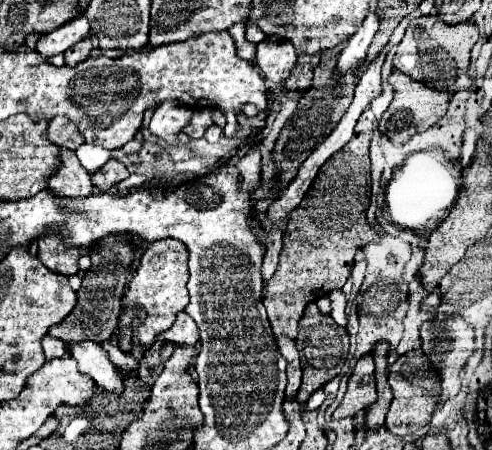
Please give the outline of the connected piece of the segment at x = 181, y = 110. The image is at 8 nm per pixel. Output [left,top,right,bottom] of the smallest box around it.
[149,101,193,145]

